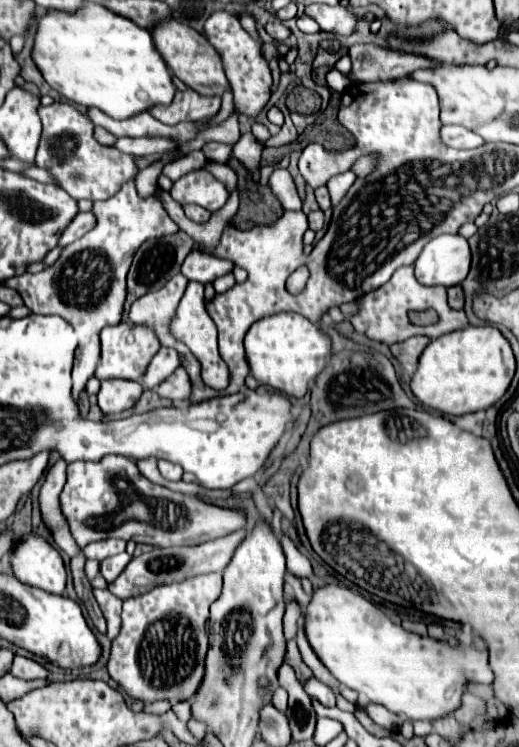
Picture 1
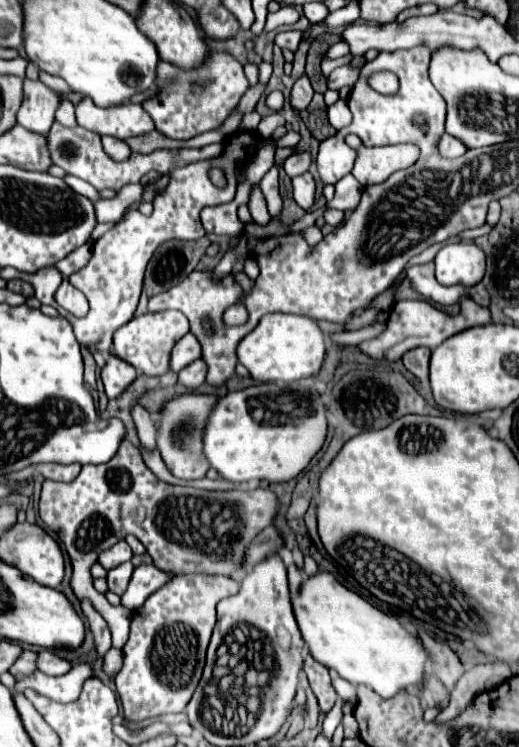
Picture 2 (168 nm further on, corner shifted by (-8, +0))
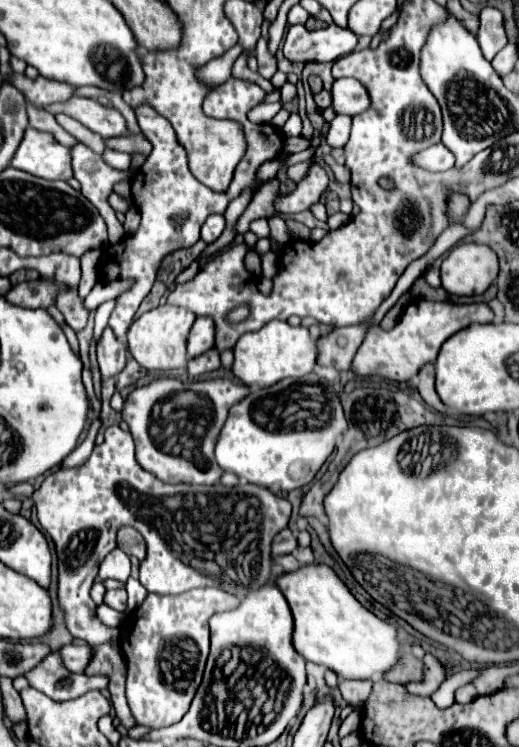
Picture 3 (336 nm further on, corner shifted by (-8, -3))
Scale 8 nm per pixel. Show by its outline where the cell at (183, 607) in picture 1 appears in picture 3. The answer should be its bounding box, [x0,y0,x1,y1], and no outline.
[120,588,240,728]

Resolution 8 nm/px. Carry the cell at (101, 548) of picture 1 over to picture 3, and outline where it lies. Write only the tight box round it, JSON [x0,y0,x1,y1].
[98,548,130,582]

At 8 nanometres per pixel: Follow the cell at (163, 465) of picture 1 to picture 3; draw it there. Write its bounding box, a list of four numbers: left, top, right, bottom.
[122,378,252,484]

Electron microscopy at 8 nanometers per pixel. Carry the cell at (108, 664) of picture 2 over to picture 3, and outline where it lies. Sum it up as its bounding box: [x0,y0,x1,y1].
[24,652,108,700]

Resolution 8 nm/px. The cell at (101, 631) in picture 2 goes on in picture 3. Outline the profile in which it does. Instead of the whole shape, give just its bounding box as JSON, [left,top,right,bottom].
[86,644,136,728]

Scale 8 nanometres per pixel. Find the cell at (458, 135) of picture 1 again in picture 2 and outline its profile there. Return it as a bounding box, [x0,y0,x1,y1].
[438,133,468,157]

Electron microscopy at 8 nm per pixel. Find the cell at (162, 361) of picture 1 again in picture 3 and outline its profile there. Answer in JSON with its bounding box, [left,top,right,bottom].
[188,316,214,356]

